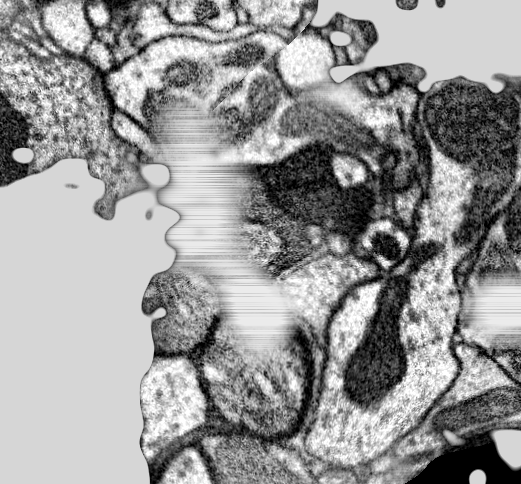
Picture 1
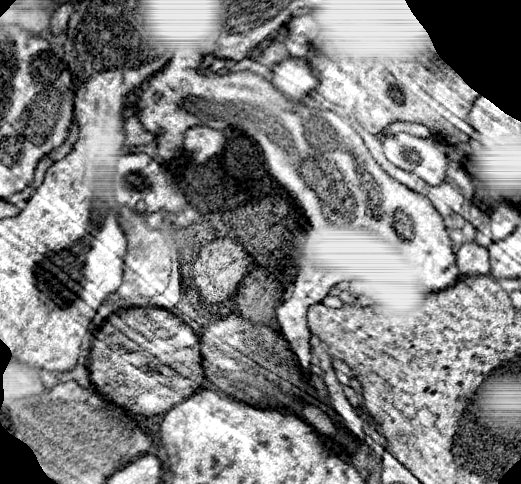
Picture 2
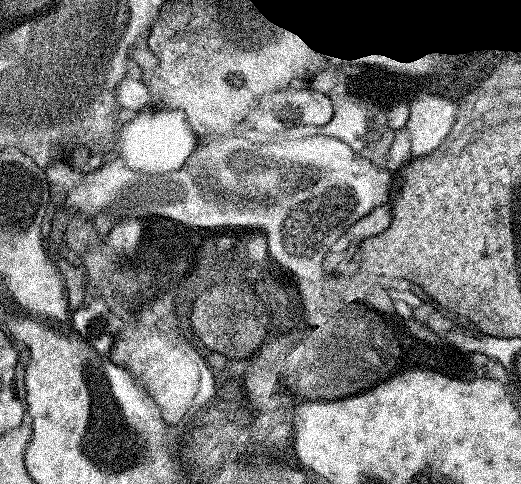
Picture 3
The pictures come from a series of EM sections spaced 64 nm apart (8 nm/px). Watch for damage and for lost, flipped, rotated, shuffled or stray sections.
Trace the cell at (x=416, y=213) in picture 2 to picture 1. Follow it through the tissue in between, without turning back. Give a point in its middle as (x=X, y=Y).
(x=193, y=102)

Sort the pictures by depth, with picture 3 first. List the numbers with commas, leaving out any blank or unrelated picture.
3, 1, 2

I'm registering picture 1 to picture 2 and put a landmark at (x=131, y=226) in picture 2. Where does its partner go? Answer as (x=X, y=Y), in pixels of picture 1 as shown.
(x=360, y=272)

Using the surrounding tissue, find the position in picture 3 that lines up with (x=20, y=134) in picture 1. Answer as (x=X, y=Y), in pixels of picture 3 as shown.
(x=513, y=203)

